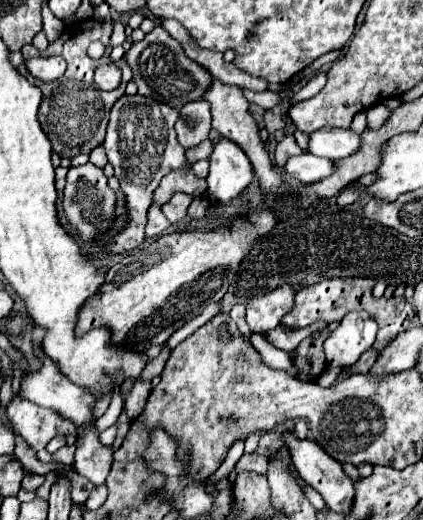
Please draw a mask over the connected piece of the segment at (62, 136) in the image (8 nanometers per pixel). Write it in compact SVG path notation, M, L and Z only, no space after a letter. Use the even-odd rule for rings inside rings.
M76 20L74 24L68 24L60 38L56 42L52 42L44 52L38 52L34 46L28 46L28 48L22 48L22 56L24 60L30 60L30 58L38 58L38 56L62 56L68 64L66 72L58 78L58 80L52 80L52 82L42 82L38 78L34 78L26 64L20 64L18 70L22 76L28 78L28 82L32 82L34 86L38 86L46 100L48 102L42 102L40 104L40 112L38 112L38 120L42 124L42 130L46 132L46 136L50 138L52 142L52 150L60 156L66 156L66 158L74 158L82 152L90 154L96 146L102 144L104 140L104 134L106 134L106 124L108 124L108 112L114 104L114 100L118 100L118 96L124 94L124 88L128 84L128 80L132 78L132 72L128 68L128 64L124 64L124 60L120 60L120 68L122 68L122 82L116 90L112 92L104 92L100 88L96 88L94 84L94 70L102 64L108 64L112 62L110 60L110 32L112 32L112 26L110 22L100 22L100 20ZM94 40L100 40L104 46L106 46L106 52L100 60L92 60L86 50L88 50L88 44L94 42Z

